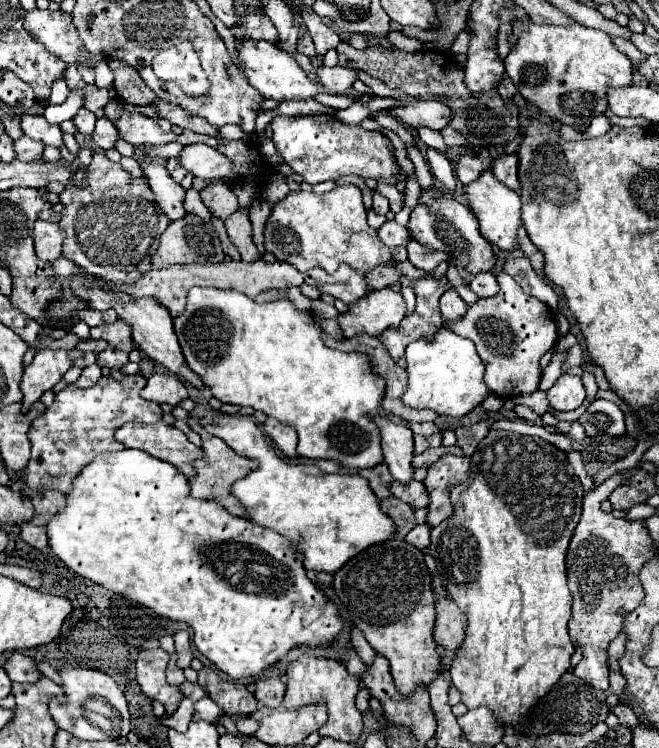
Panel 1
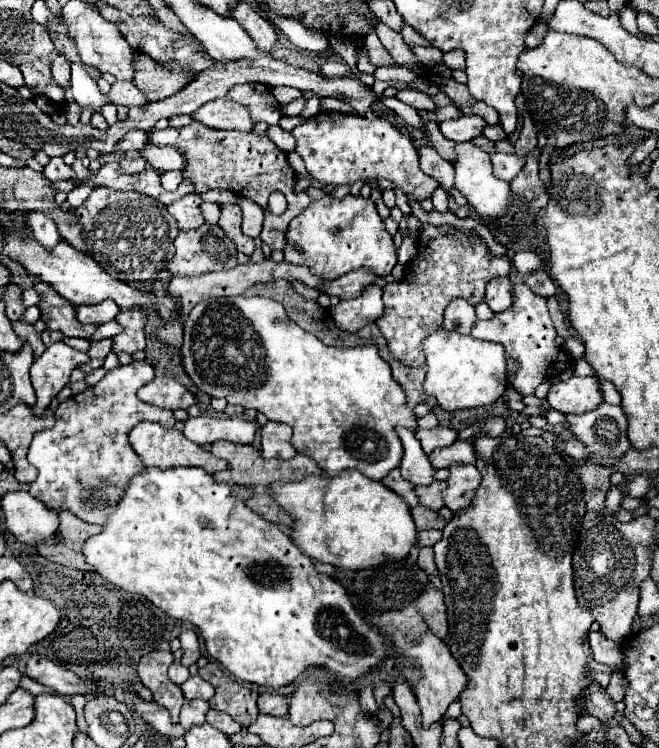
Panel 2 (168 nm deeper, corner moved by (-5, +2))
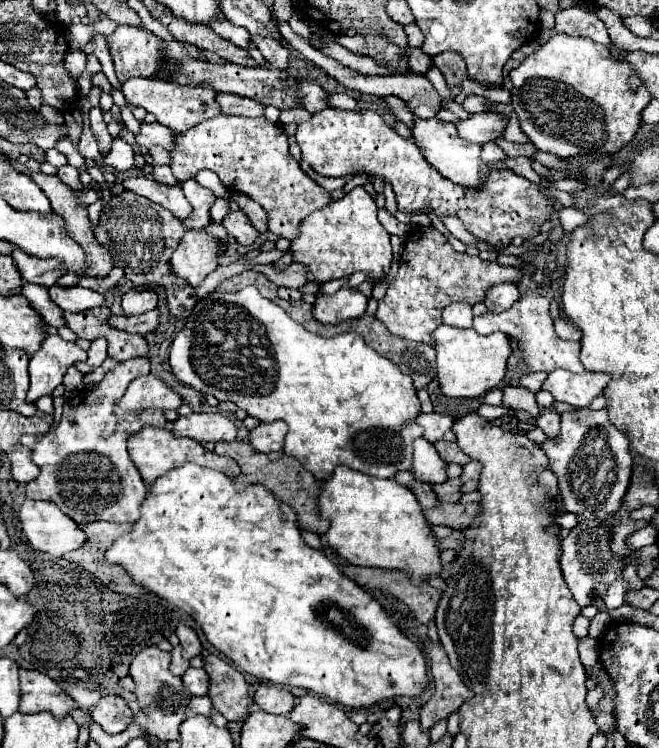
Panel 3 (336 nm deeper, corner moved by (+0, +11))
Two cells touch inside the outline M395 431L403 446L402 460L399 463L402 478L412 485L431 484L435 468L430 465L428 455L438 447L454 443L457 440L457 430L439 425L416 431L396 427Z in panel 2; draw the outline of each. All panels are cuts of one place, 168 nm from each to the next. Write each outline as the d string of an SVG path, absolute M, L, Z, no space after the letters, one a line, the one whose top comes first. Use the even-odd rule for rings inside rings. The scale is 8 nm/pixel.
M441 425L431 429L417 429L415 435L427 455L436 448L450 446L457 440L457 430Z
M396 427L395 431L403 446L402 460L399 463L402 478L412 485L431 484L435 468L430 465L428 455L416 439L415 431L405 427Z

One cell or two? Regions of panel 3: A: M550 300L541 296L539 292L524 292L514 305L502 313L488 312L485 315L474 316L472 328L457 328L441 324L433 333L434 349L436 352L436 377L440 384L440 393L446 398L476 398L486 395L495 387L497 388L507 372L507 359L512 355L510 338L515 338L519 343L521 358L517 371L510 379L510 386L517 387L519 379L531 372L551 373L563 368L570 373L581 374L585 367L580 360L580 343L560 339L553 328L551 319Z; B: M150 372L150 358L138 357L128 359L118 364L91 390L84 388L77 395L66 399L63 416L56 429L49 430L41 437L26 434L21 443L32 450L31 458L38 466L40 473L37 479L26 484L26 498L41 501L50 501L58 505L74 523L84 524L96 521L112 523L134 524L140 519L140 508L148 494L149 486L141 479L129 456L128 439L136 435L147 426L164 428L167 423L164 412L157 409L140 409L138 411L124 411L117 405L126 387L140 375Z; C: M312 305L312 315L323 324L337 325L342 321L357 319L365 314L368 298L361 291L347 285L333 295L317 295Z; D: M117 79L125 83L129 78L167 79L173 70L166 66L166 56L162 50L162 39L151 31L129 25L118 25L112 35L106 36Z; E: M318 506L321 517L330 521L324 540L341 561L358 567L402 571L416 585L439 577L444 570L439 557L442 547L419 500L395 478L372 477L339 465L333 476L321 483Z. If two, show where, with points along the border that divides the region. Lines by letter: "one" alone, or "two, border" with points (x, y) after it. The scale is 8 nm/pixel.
A: two, border (472, 328), (480, 333), (499, 331), (509, 338)
B: one
C: one
D: one
E: one

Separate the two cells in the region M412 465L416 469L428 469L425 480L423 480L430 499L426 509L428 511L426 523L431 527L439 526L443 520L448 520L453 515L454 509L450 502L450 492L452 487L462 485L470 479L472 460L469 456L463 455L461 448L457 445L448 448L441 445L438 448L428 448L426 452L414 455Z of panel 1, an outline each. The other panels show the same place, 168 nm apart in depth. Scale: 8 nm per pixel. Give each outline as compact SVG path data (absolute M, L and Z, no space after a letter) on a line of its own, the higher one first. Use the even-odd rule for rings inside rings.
M441 445L438 448L428 448L426 452L421 454L414 455L412 460L413 467L417 468L426 468L429 469L429 466L435 464L438 458L442 458L445 455L463 455L463 452L459 446L450 446L446 448Z
M445 455L429 466L425 480L425 488L430 502L428 504L427 524L439 526L443 520L453 515L450 502L452 487L462 485L470 479L472 460L466 455Z

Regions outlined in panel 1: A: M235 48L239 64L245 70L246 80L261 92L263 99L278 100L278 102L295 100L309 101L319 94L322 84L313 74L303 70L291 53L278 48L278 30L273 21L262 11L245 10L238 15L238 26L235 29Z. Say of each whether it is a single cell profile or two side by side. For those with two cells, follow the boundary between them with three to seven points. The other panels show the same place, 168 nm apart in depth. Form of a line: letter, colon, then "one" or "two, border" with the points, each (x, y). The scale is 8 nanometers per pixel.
A: two, border (236, 36), (253, 40), (264, 39), (275, 45)

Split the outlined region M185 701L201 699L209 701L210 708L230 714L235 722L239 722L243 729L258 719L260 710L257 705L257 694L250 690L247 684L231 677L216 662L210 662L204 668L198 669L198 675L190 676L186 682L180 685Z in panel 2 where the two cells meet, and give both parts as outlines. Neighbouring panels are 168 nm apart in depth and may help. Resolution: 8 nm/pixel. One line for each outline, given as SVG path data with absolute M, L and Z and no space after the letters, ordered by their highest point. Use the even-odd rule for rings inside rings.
M210 662L198 669L198 675L213 686L214 697L209 700L210 708L230 714L243 729L258 719L260 710L257 705L257 694L247 684L231 677L216 662Z
M191 675L186 682L180 685L180 689L182 689L185 701L195 699L209 701L215 693L213 686L205 682L199 675Z

